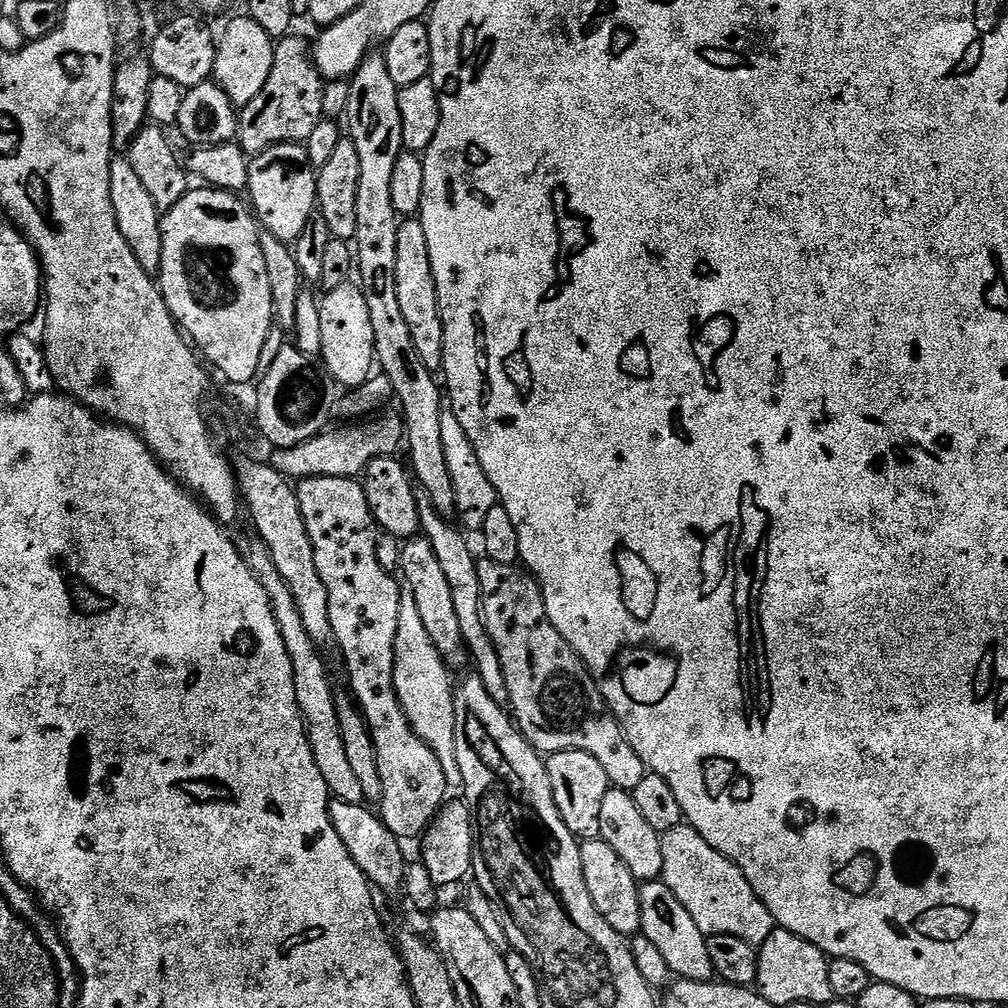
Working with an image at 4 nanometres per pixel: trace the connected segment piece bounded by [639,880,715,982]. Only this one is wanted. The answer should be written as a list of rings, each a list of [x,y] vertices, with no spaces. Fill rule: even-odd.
[[[645,881],[640,887],[639,904],[642,906],[641,935],[658,947],[671,973],[683,980],[706,982],[715,977],[710,959],[708,939],[698,929],[690,912],[674,897],[674,892],[663,881]]]

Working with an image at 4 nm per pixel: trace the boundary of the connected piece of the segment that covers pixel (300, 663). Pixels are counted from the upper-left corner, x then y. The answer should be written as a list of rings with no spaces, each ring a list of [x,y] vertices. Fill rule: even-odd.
[[[259,542],[253,544],[253,548],[246,552],[246,559],[249,568],[252,569],[252,575],[258,578],[262,590],[266,590],[268,600],[272,604],[272,613],[278,622],[278,630],[282,634],[282,642],[286,642],[286,654],[290,654],[290,662],[294,670],[294,694],[298,698],[298,710],[301,718],[304,719],[304,733],[308,735],[314,762],[318,770],[322,770],[322,778],[326,778],[326,786],[335,799],[345,800],[351,804],[364,804],[362,787],[346,758],[346,750],[342,747],[340,728],[337,726],[335,699],[332,693],[330,694],[330,684],[326,680],[327,665],[317,652],[310,634],[306,634],[306,628],[302,626],[298,614],[298,606],[293,602],[286,582],[282,582],[282,574],[278,574],[278,566],[274,566],[268,549]]]

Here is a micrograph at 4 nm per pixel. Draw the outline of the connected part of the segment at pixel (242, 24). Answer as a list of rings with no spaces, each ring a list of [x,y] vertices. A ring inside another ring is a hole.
[[[241,14],[237,20],[232,20],[221,31],[216,45],[216,71],[214,73],[215,83],[227,94],[232,103],[243,106],[254,102],[258,94],[262,94],[262,86],[266,86],[266,78],[270,78],[270,66],[274,62],[274,40],[273,37],[258,26],[252,17]]]

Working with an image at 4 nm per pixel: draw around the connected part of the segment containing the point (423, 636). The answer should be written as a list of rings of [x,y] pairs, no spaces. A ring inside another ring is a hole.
[[[410,594],[401,595],[398,606],[396,657],[394,658],[396,701],[402,706],[412,732],[434,752],[434,758],[442,762],[442,774],[446,774],[449,785],[456,786],[460,784],[460,771],[454,746],[454,680],[448,677],[448,671],[450,671],[449,665],[434,646],[430,634],[426,634],[426,626],[422,626],[422,618],[418,618],[418,606],[414,598]]]

